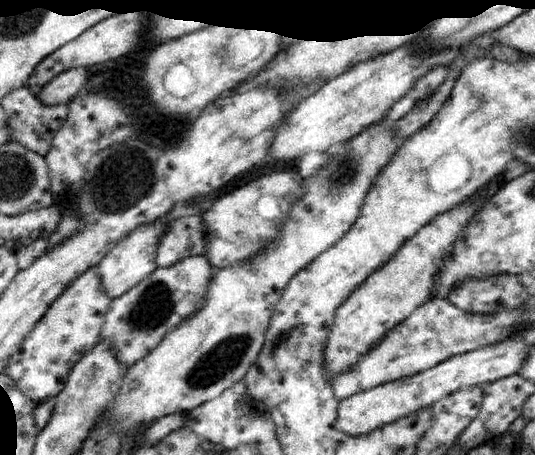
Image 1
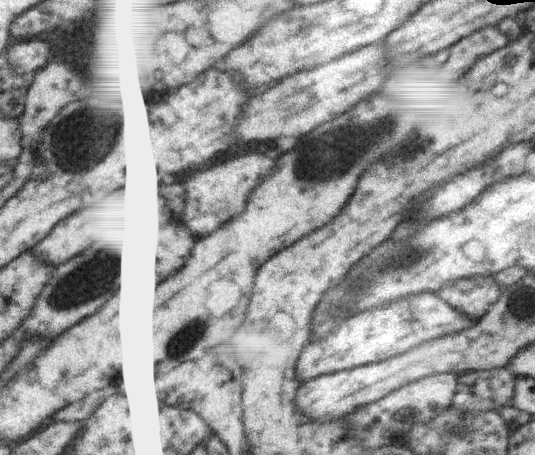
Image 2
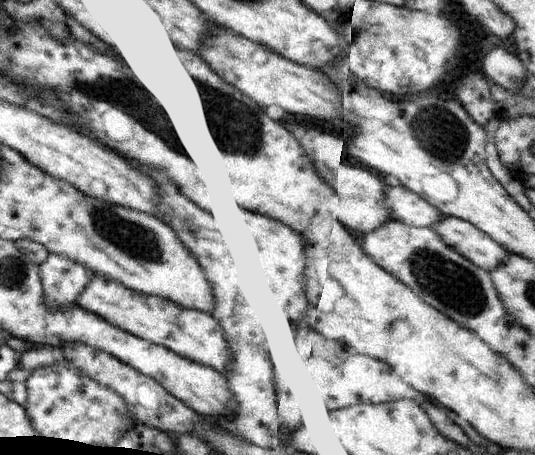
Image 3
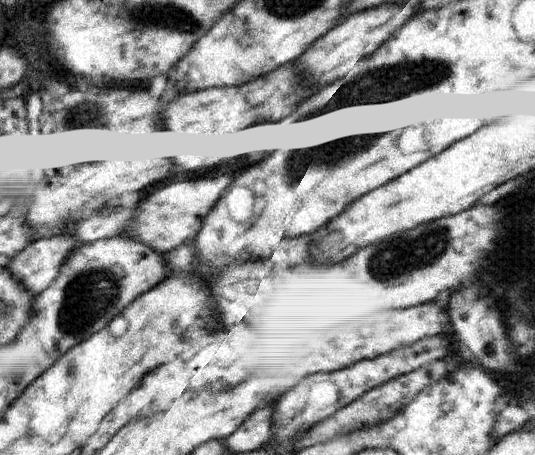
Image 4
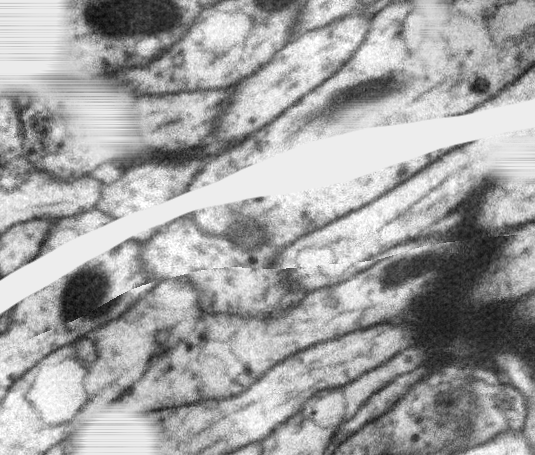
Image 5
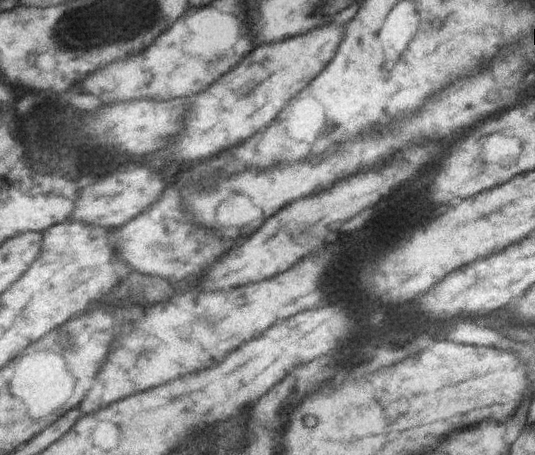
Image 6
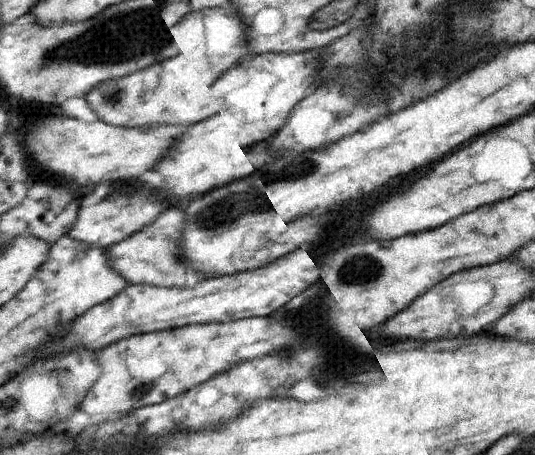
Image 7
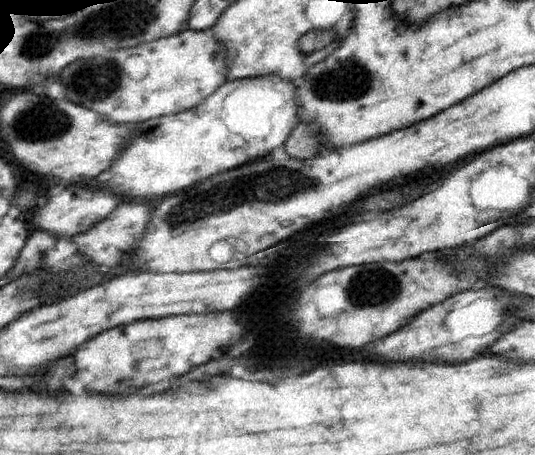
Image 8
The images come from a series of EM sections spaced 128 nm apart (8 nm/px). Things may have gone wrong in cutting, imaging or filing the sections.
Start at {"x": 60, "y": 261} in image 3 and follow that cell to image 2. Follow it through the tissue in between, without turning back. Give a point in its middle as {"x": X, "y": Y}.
{"x": 474, "y": 296}

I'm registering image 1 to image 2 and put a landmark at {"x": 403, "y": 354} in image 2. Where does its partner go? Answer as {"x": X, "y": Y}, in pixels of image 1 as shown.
{"x": 427, "y": 370}

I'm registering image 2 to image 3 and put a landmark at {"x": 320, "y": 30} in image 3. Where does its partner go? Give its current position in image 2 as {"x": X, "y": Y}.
{"x": 227, "y": 61}

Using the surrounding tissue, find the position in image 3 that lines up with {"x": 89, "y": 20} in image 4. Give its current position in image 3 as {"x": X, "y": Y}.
{"x": 442, "y": 36}

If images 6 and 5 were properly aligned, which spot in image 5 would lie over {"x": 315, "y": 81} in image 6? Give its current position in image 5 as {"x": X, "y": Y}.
{"x": 320, "y": 85}

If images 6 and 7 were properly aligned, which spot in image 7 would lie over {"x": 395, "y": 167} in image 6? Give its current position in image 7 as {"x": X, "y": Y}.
{"x": 402, "y": 176}

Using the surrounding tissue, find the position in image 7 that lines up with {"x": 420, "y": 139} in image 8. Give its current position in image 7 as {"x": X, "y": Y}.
{"x": 415, "y": 118}

